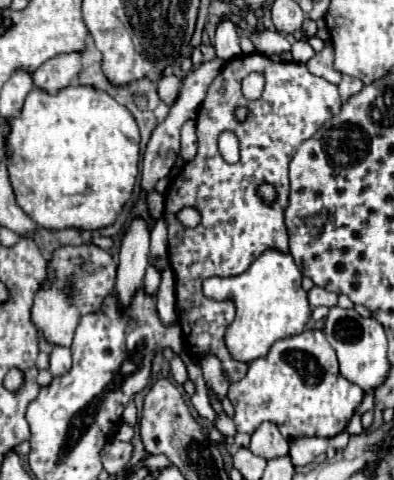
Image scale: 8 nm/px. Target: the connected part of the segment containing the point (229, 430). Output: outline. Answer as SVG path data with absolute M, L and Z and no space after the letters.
M211 399L211 403L213 403L213 407L217 409L217 413L219 413L219 417L217 417L217 421L215 421L215 427L225 435L225 437L235 437L237 435L237 429L235 429L235 423L223 413L223 409L221 409L221 403L219 401L215 401L215 399Z

